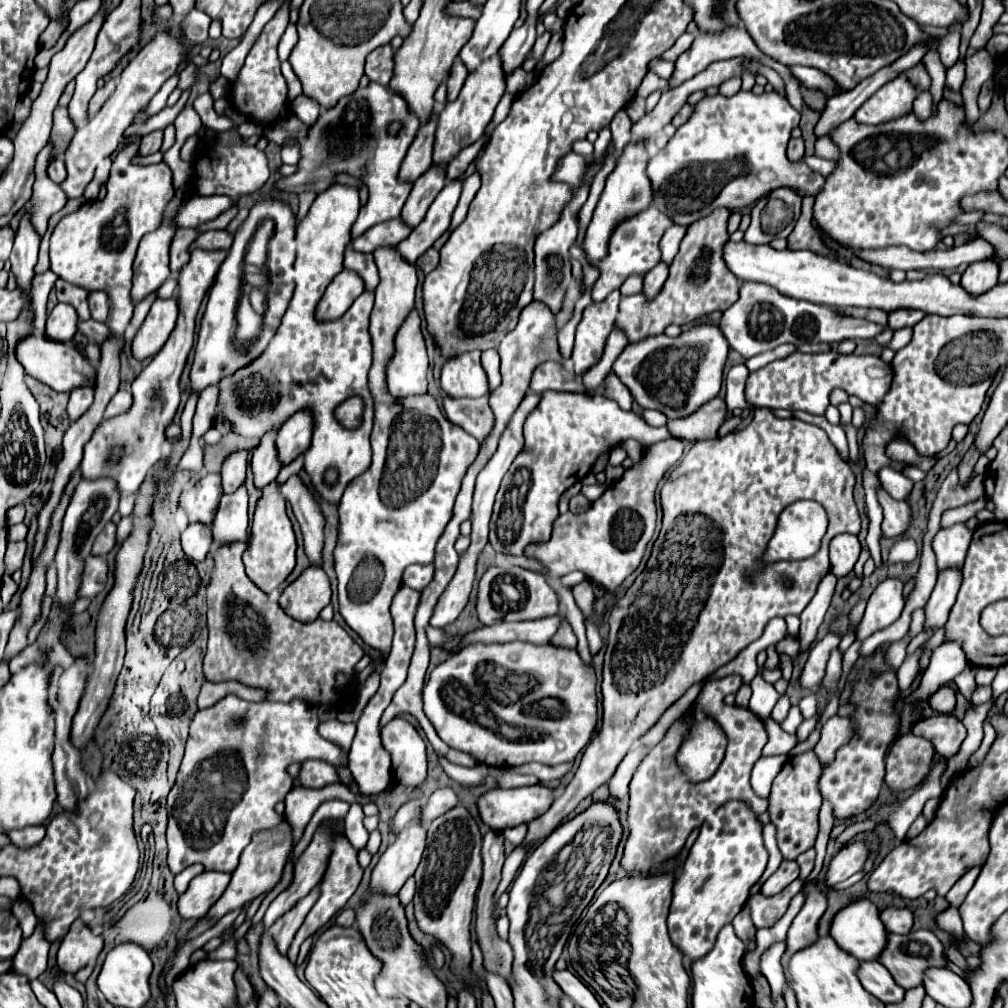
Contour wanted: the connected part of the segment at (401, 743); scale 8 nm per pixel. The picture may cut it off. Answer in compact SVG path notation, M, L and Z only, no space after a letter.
M393 718L381 730L383 746L391 752L395 768L415 770L415 786L419 786L427 776L425 742L411 722L405 718Z

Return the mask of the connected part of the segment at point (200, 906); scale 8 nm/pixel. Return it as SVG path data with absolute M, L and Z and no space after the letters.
M201 872L179 896L177 908L183 920L199 920L221 898L229 884L231 874L225 872Z

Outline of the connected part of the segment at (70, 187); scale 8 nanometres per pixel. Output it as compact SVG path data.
M169 34L157 36L147 48L141 48L127 68L121 72L119 84L115 92L109 96L109 100L103 104L103 108L97 112L95 118L89 120L85 128L79 128L73 136L73 142L69 144L69 150L65 152L65 166L67 166L67 180L61 184L61 188L67 192L69 198L81 198L87 184L93 180L97 164L113 154L119 148L119 142L125 134L125 130L133 124L135 116L151 102L151 98L159 92L163 82L173 76L175 68L181 64L181 58L185 54L185 48L177 42L177 38Z

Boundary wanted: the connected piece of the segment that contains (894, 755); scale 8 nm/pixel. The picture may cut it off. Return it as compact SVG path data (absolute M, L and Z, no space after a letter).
M903 734L889 748L885 782L893 792L915 788L923 782L937 754L935 746L921 736Z

